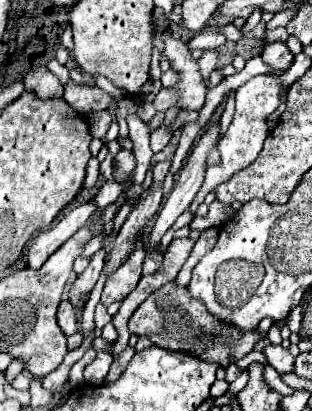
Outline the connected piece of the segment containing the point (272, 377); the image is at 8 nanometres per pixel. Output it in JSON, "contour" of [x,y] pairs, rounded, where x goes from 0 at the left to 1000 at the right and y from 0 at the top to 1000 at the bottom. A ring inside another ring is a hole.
{"contour":[[[853,893],[853,898],[846,898],[846,922],[853,922],[853,932],[859,932],[872,946],[885,946],[885,951],[904,956],[904,961],[936,961],[936,956],[942,956],[942,946],[923,942],[872,893]]]}

